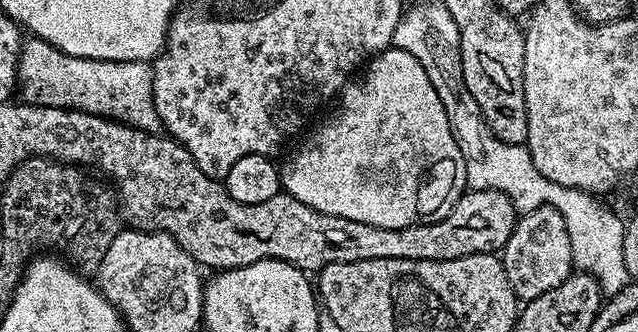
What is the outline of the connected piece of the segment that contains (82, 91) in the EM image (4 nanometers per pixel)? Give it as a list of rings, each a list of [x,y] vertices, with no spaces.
[[[30,37],[23,42],[18,56],[18,76],[18,93],[25,103],[102,115],[150,135],[163,132],[152,93],[153,70],[147,62],[96,61],[72,57],[42,39]]]

